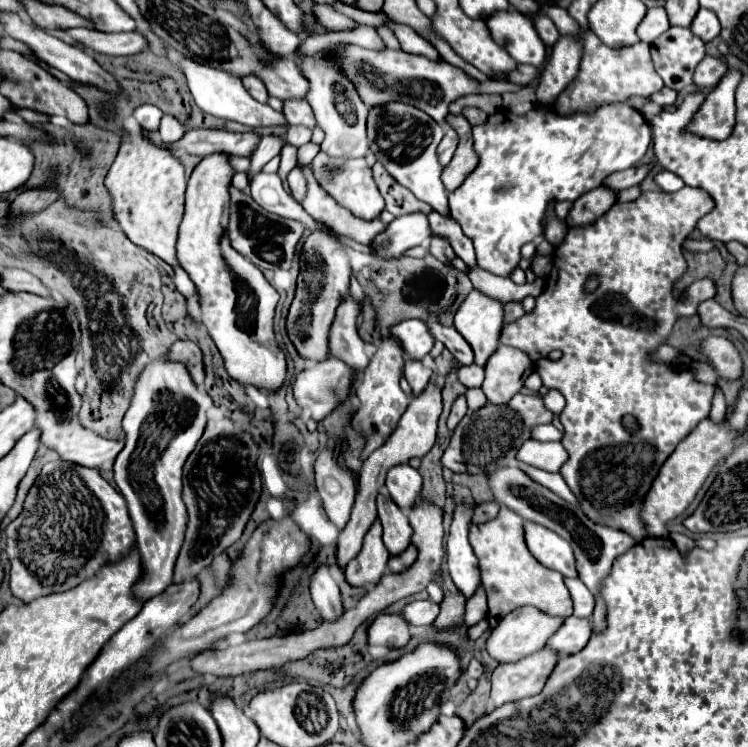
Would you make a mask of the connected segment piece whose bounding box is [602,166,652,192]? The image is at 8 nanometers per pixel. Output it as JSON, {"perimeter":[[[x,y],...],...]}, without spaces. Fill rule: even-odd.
{"perimeter":[[[636,166],[636,168],[622,170],[622,172],[614,172],[614,174],[610,174],[610,176],[602,182],[602,186],[610,188],[610,190],[614,190],[614,192],[626,190],[626,188],[630,188],[630,186],[640,184],[640,182],[644,180],[644,176],[648,174],[650,168],[652,168],[652,166]]]}

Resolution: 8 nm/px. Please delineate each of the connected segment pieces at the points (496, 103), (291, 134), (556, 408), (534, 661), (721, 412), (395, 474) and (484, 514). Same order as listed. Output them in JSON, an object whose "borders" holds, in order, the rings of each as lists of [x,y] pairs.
{"borders":[[[[466,94],[450,104],[450,112],[460,114],[464,106],[478,106],[486,114],[492,114],[502,108],[502,98],[498,94]]],[[[289,125],[286,131],[285,140],[299,148],[308,143],[312,137],[312,130],[305,126]]],[[[550,390],[550,392],[544,396],[544,404],[546,404],[546,408],[552,410],[554,414],[560,414],[560,412],[562,412],[564,402],[566,402],[566,400],[558,390]]],[[[544,648],[522,658],[520,662],[498,664],[498,668],[492,672],[494,706],[538,694],[544,688],[548,674],[552,674],[556,668],[556,660],[560,660],[560,654]]],[[[716,386],[716,394],[714,394],[710,418],[712,418],[714,422],[720,422],[724,416],[726,416],[726,398],[724,398],[724,392],[720,390],[720,386]]],[[[410,464],[394,466],[392,470],[388,470],[386,488],[388,488],[388,494],[392,496],[392,500],[400,508],[412,508],[416,504],[416,500],[420,498],[422,478],[420,478],[418,470],[412,468]]],[[[482,502],[482,504],[476,506],[472,522],[486,522],[486,520],[492,520],[492,518],[496,518],[498,510],[500,510],[500,504],[496,504],[496,502]]]]}

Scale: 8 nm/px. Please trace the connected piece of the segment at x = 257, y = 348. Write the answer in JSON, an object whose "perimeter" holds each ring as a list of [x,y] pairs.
{"perimeter":[[[224,154],[202,158],[194,168],[186,190],[186,212],[178,234],[178,262],[188,272],[198,290],[202,324],[216,342],[228,374],[244,386],[276,390],[286,376],[286,358],[274,344],[274,308],[278,292],[264,274],[238,254],[226,234],[228,224],[228,186],[234,176]]]}

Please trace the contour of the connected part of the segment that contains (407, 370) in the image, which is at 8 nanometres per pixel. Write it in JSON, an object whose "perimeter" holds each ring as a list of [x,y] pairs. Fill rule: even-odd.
{"perimeter":[[[408,360],[404,364],[404,376],[412,388],[412,396],[420,396],[426,386],[430,384],[430,378],[432,378],[432,370],[430,368],[424,368],[422,362],[416,362],[416,360]]]}

